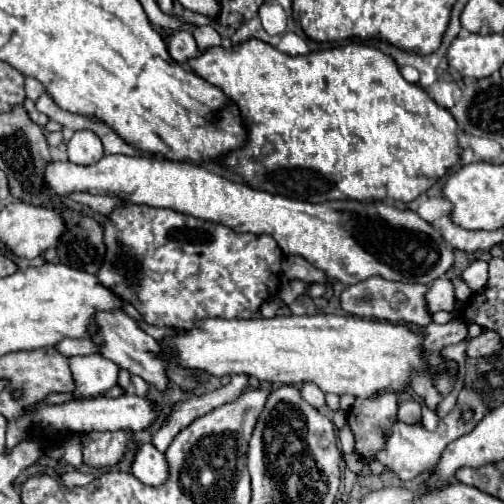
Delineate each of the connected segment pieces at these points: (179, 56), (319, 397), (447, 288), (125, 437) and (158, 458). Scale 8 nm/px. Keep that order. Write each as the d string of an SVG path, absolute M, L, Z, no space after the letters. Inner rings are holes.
M185 29L171 33L171 35L165 39L165 45L167 45L169 55L171 55L177 63L185 63L187 59L195 57L197 51L199 51L193 35L191 35L189 31L185 31Z
M305 383L305 385L301 387L301 395L303 395L303 399L305 399L307 403L311 403L315 409L319 409L319 407L325 405L325 395L323 395L323 391L321 391L315 383Z
M437 279L431 287L431 291L427 293L427 303L429 303L429 311L453 311L455 305L455 291L453 291L453 283L449 279Z
M103 431L87 433L83 439L83 461L95 469L113 467L123 457L129 443L129 433L125 431Z
M139 443L135 451L135 459L131 463L131 473L147 483L157 487L159 483L165 483L167 479L167 461L161 451L155 451L151 443Z

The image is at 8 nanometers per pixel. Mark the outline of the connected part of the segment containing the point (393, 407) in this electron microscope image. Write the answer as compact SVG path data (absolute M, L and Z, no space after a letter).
M383 393L367 399L357 397L347 413L347 423L355 433L357 453L365 461L375 459L375 451L383 447L383 431L397 419L397 393Z

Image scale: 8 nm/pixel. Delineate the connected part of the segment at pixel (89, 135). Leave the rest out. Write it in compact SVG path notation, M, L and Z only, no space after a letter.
M75 131L67 145L67 151L69 161L75 165L93 165L105 155L103 145L93 131Z

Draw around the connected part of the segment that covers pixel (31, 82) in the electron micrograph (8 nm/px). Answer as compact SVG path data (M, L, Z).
M27 77L27 79L25 79L25 93L27 93L27 97L29 97L31 101L37 101L39 95L43 93L43 87L41 87L33 77Z

